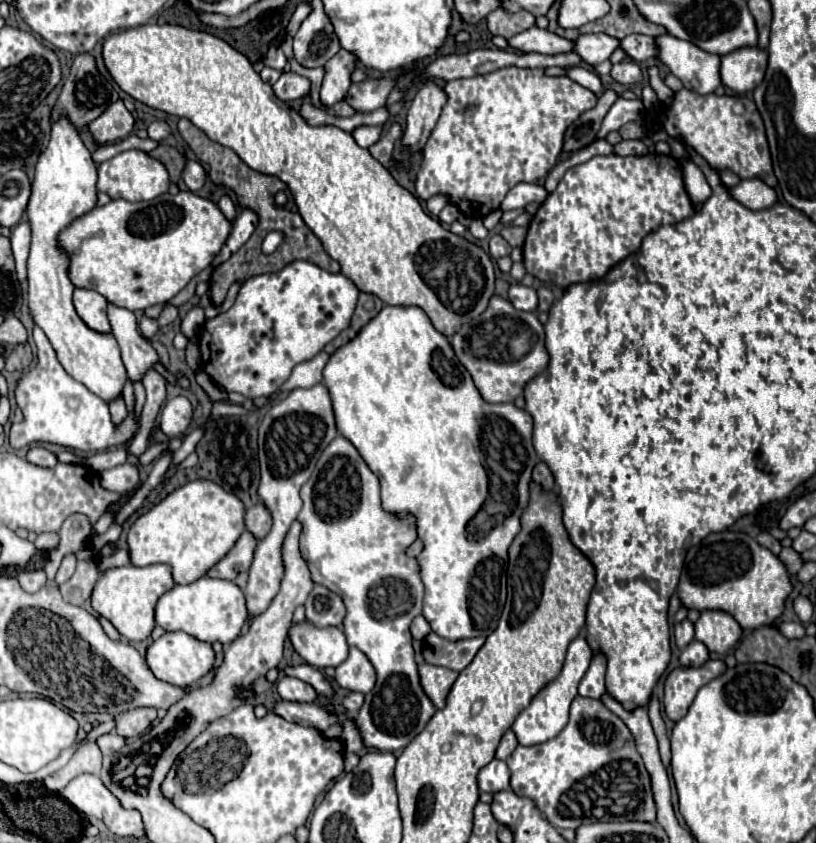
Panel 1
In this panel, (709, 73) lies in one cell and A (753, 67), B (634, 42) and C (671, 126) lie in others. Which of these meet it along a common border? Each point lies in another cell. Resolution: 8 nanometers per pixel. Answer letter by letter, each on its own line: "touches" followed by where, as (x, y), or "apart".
A: touches (719, 70)
B: touches (657, 47)
C: touches (698, 92)

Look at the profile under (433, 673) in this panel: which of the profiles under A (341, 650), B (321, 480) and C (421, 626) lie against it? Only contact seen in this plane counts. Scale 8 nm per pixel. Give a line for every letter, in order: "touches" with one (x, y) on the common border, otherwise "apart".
A: apart
B: touches (424, 691)
C: apart

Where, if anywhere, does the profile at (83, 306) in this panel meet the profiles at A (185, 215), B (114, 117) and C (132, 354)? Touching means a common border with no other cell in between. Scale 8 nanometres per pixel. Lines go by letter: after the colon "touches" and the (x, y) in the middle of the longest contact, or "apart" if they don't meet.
A: touches (93, 290)
B: apart
C: touches (107, 318)

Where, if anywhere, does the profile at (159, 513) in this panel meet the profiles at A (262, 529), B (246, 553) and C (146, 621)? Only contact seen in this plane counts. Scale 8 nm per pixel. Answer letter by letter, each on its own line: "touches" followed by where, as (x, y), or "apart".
A: touches (243, 519)
B: touches (226, 553)
C: touches (158, 563)

